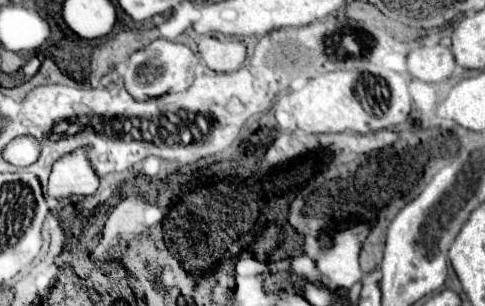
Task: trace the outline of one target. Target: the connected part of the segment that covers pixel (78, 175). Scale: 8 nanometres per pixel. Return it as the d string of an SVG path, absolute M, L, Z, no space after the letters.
M80 146L52 164L44 194L54 200L64 200L74 194L92 196L98 186L100 176L96 174L92 162L88 162L88 146Z

